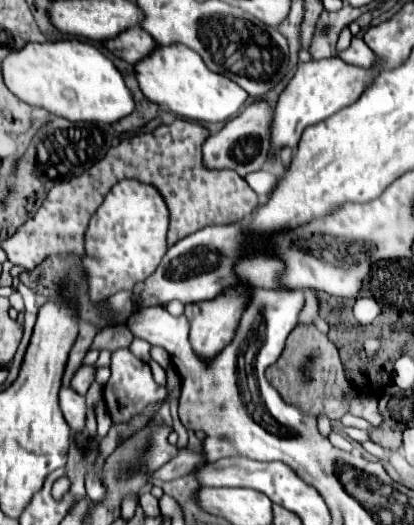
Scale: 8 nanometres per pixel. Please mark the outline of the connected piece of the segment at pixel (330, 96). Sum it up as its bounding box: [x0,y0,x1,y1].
[269,57,373,159]

